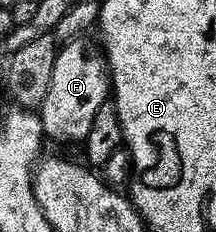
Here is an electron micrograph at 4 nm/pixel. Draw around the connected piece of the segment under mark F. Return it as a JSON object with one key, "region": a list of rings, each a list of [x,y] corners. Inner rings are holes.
{"region":[[[73,38],[56,50],[53,77],[49,80],[49,93],[45,93],[45,101],[37,109],[43,134],[48,140],[82,144],[89,133],[97,109],[101,109],[101,105],[108,102],[107,60],[101,54],[100,44],[94,38],[87,38]]]}

